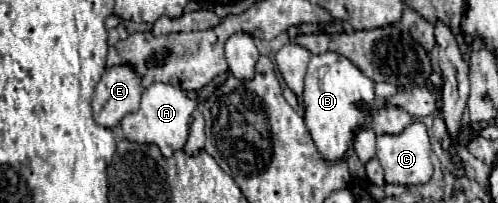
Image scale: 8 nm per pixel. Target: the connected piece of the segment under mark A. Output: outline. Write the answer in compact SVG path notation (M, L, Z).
M151 84L143 90L141 108L137 112L129 112L121 120L121 130L127 140L137 144L155 144L159 146L165 158L171 158L173 152L183 150L189 130L191 130L191 112L195 112L197 102L191 100L184 90L177 90L169 84Z

